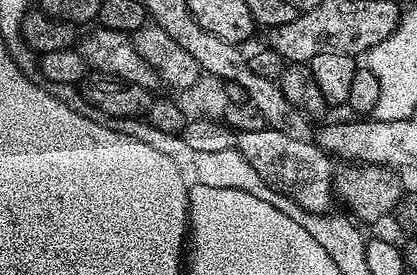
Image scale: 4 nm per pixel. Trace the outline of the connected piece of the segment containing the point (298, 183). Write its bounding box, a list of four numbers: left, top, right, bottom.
[237,128,335,213]

